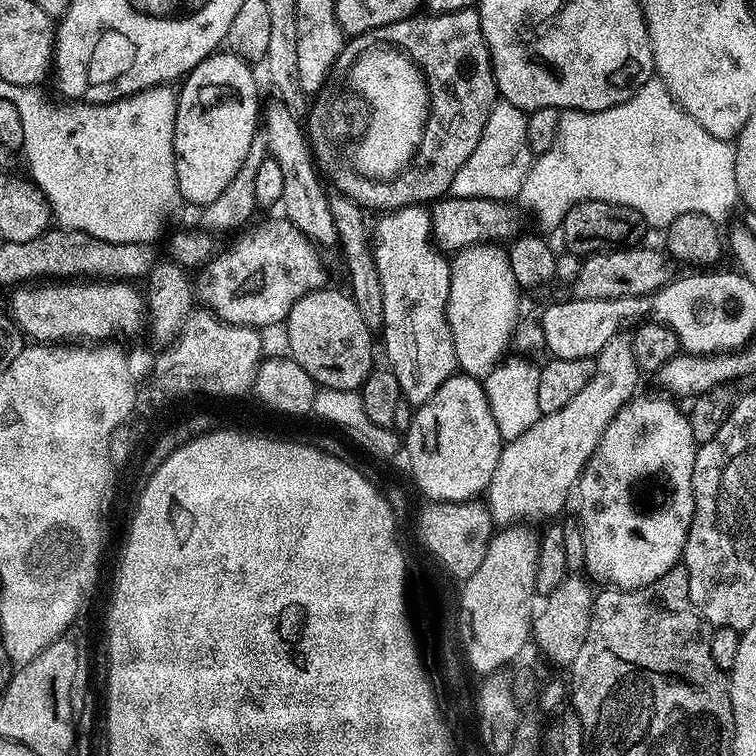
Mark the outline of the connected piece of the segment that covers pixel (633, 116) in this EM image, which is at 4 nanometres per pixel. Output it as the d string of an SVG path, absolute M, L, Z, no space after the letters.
M659 78L646 81L626 102L610 110L583 112L573 108L561 111L552 148L539 153L528 165L528 173L518 193L519 207L529 212L544 228L559 229L568 211L578 202L601 200L632 208L642 214L645 225L667 229L674 218L697 212L706 218L724 222L732 207L737 207L734 158L736 149L729 141L714 138L694 118L690 118L673 100Z

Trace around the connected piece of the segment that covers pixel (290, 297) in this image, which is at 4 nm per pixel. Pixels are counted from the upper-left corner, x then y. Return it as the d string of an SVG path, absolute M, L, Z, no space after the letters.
M283 218L264 220L261 224L255 224L241 231L229 248L222 249L220 253L217 251L199 269L200 277L195 277L194 292L199 303L201 300L204 303L201 305L207 311L218 319L225 320L227 324L240 324L243 328L265 330L264 328L270 327L271 324L283 325L298 298L325 287L329 280L324 273L324 260L320 257L321 249L298 226Z

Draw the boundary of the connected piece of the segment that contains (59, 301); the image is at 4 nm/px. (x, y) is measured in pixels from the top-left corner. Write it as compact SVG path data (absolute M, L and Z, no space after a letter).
M44 282L39 286L20 286L12 293L16 292L12 296L12 304L10 303L10 315L16 324L20 327L21 332L25 337L32 342L76 342L79 336L85 336L85 341L88 342L102 342L107 338L110 338L114 332L124 332L127 328L132 328L139 322L140 316L142 320L142 313L145 311L146 304L140 296L135 292L133 285L128 282Z

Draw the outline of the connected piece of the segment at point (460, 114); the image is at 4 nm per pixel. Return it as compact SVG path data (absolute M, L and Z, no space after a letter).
M463 8L457 12L424 15L417 14L408 20L399 20L398 26L404 26L404 28L400 28L402 32L392 32L390 38L404 42L410 48L410 52L416 56L416 68L428 68L430 72L432 84L426 90L424 98L428 106L433 108L430 110L431 121L427 122L424 140L418 146L411 167L391 180L355 178L356 180L350 181L345 188L342 188L343 195L353 203L359 204L364 210L370 210L370 208L395 210L409 206L424 206L449 195L454 174L458 174L462 162L466 162L466 158L470 158L470 154L474 152L474 146L478 146L478 138L482 138L482 126L486 126L486 118L498 99L496 80L492 76L492 59L488 53L486 40L482 38L479 11L476 8Z

